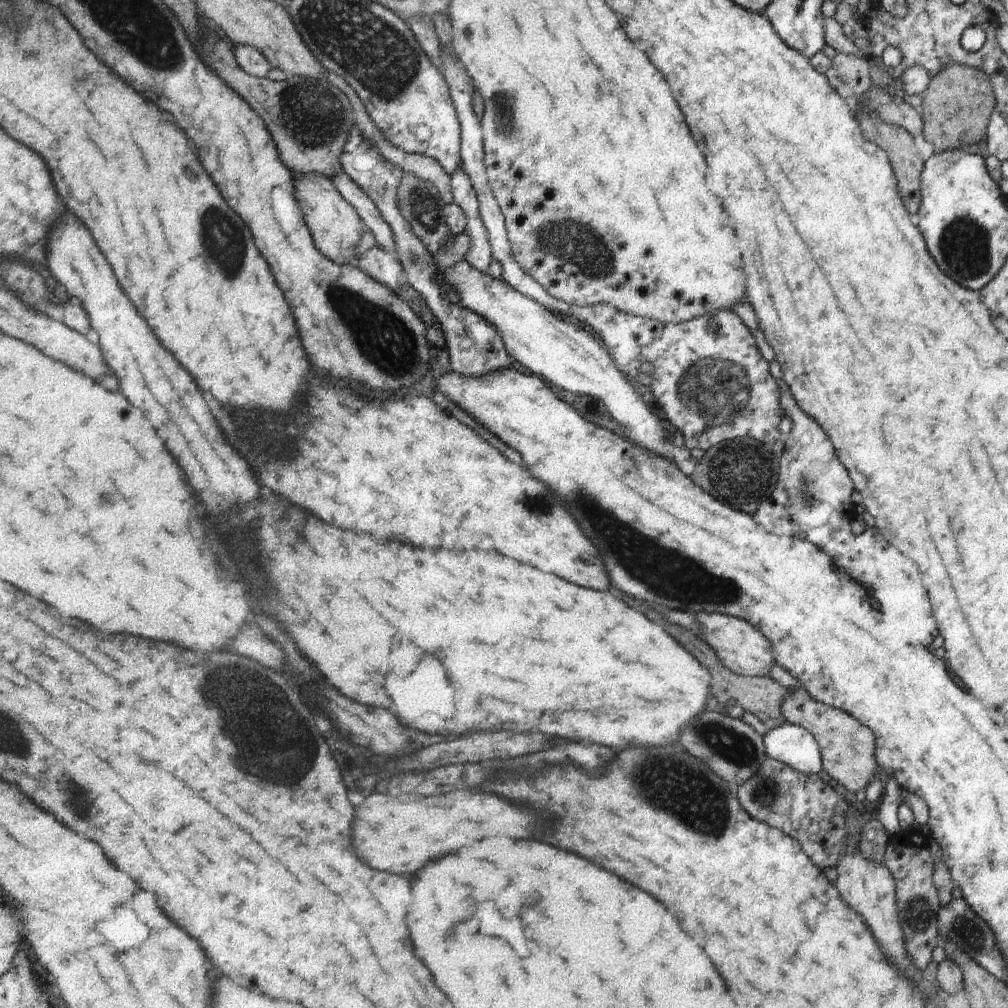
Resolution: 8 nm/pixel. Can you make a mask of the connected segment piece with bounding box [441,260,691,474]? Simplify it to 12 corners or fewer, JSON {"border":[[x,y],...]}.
{"border":[[471,268],[441,270],[517,362],[601,400],[637,448],[685,464],[593,334]]}

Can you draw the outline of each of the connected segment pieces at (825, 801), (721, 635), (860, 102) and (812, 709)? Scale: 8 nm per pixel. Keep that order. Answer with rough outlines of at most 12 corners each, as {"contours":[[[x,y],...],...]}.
{"contours":[[[765,760],[733,796],[837,866],[847,802],[831,784]],[[699,612],[709,650],[737,676],[767,678],[769,638],[749,622]],[[849,96],[867,140],[889,158],[903,206],[921,202],[923,160],[905,128],[867,110],[863,96]],[[795,690],[787,724],[821,750],[823,772],[857,794],[883,774],[875,734],[843,710]]]}

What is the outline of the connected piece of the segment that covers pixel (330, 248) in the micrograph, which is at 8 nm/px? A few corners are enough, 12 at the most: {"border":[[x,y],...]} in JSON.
{"border":[[297,176],[297,198],[323,254],[357,266],[369,230],[327,176]]}

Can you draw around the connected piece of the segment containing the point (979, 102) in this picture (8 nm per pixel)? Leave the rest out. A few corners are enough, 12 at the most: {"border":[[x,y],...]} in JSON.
{"border":[[949,62],[921,96],[935,154],[985,138],[995,108],[983,70]]}

